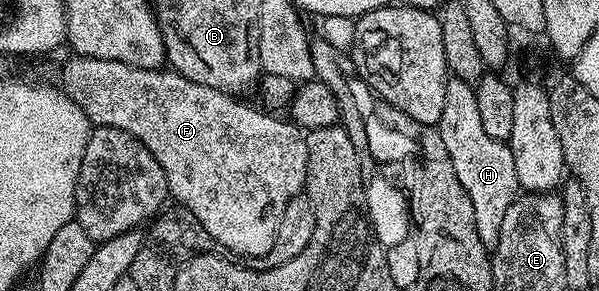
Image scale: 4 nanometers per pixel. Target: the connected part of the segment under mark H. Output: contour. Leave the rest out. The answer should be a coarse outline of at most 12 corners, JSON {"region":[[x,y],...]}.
{"region":[[450,76],[439,122],[486,249],[519,195],[474,86]]}

